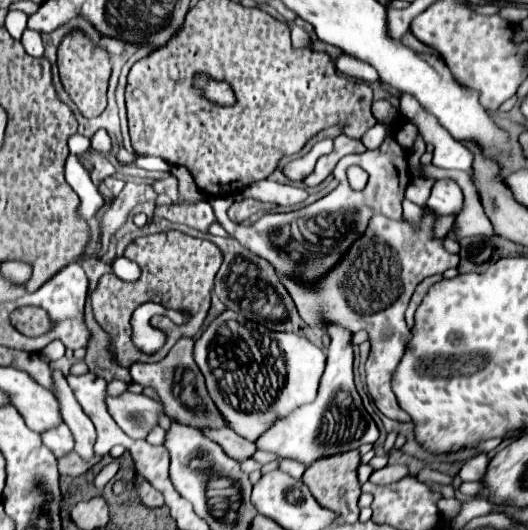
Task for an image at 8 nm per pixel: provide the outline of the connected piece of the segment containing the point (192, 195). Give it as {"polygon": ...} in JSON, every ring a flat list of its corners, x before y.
{"polygon":[[172,167,172,175,178,177,178,181,180,181,180,199,182,199,182,205,204,199,204,195,194,185,194,179,192,179,192,175,190,175,190,171,186,167]]}

